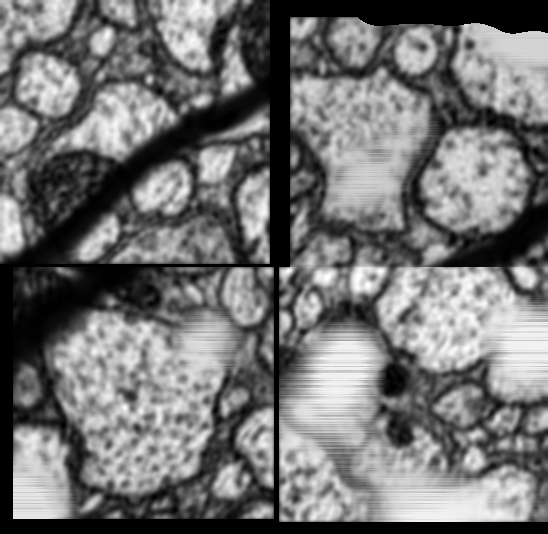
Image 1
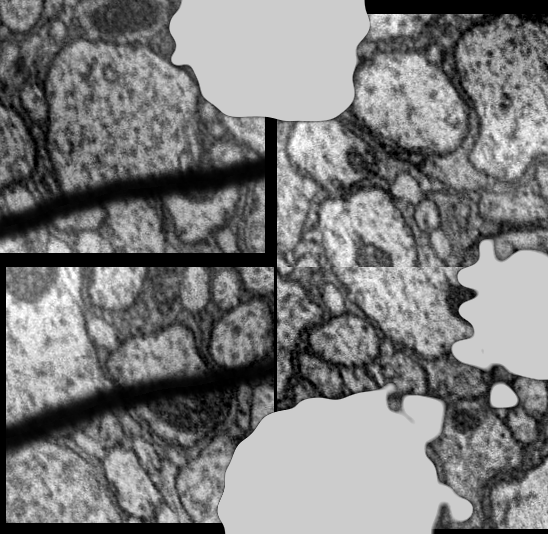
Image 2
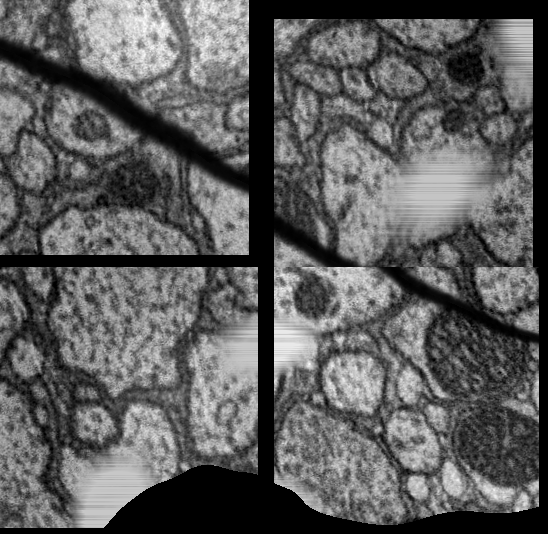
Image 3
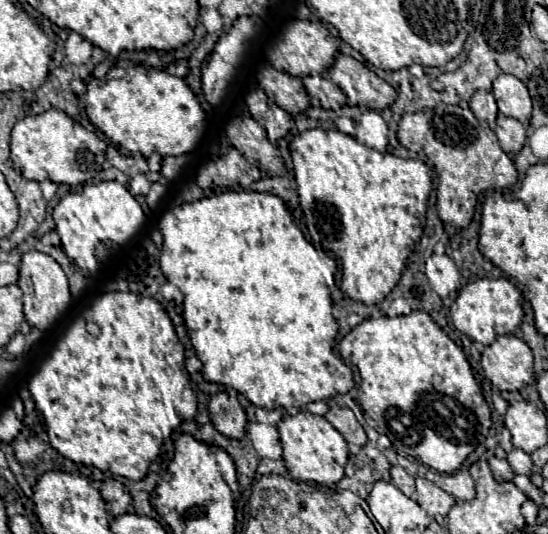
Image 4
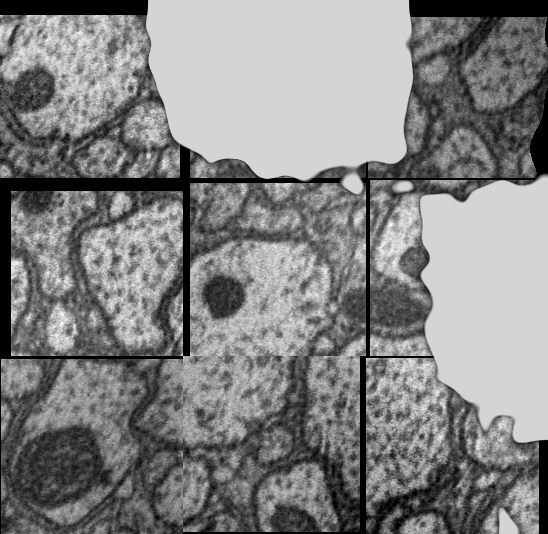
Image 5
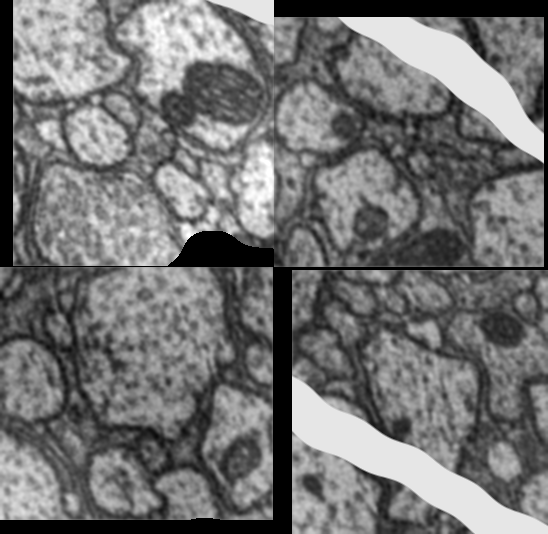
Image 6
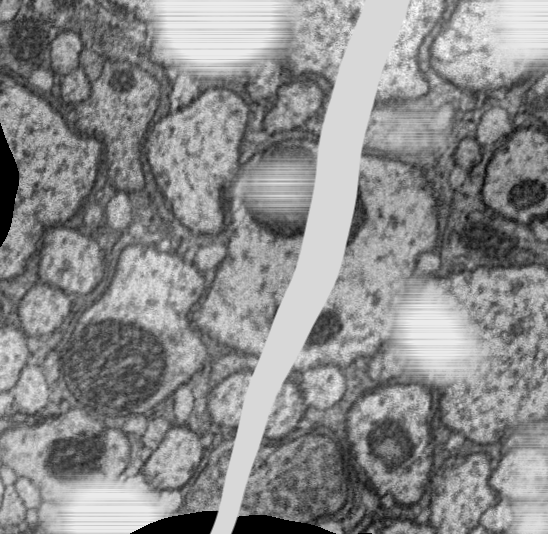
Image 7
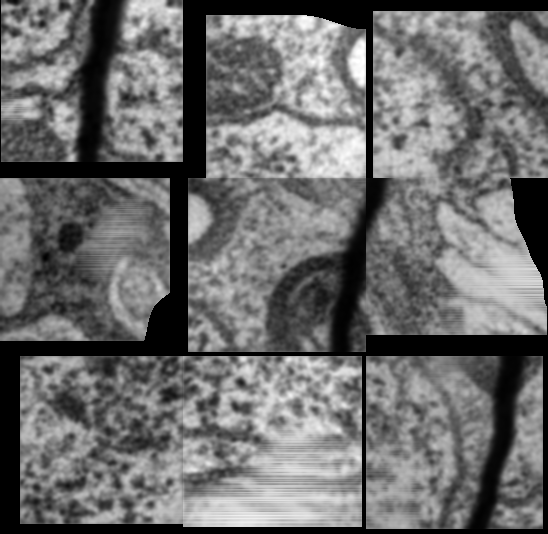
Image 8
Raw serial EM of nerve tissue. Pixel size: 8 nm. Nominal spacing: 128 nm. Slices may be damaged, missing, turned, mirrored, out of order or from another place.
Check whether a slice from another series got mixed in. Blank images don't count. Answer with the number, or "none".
8

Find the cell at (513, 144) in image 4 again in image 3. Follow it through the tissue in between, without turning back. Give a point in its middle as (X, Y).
(499, 130)

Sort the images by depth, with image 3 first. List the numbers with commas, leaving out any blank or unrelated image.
3, 1, 7, 2, 5, 6, 4

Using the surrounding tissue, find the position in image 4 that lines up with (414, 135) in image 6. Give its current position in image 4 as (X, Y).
(160, 171)

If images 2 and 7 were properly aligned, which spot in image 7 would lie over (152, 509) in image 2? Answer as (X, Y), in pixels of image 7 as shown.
(153, 481)

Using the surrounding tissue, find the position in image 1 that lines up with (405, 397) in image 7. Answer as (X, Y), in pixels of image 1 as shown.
(45, 448)

